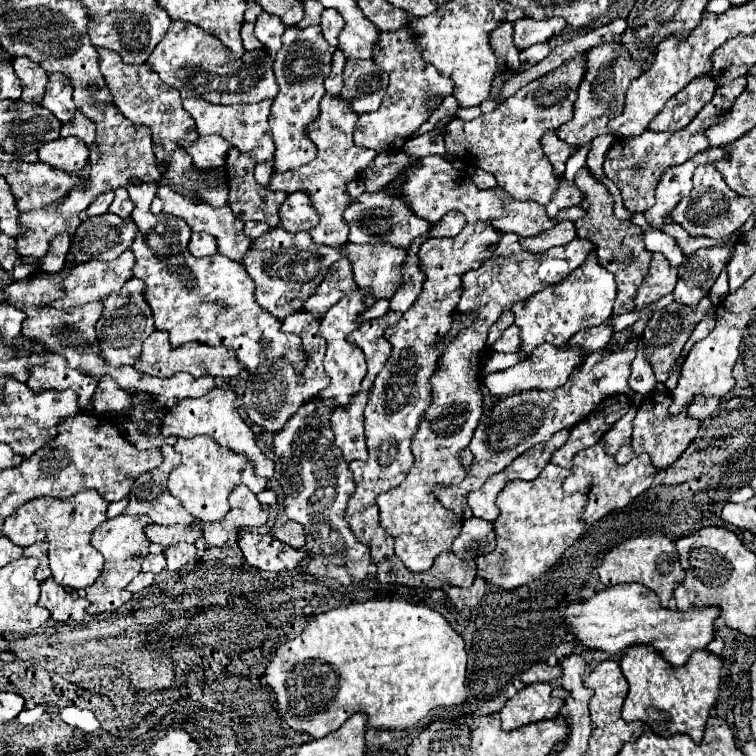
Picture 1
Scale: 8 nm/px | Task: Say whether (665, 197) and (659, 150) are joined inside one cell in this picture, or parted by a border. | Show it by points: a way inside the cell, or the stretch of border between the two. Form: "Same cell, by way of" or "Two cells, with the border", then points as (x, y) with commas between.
Two cells, with the border (644, 213), (655, 204), (655, 191), (658, 182), (662, 179), (663, 173), (672, 166), (687, 162), (690, 158), (707, 150), (709, 147)

